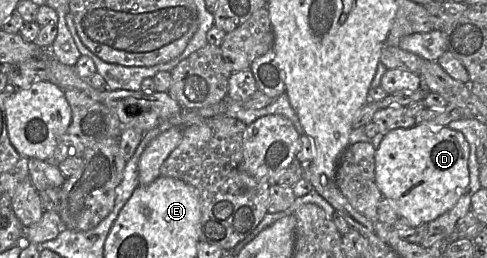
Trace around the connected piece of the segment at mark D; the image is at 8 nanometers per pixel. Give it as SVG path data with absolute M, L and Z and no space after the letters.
M416 124L387 133L375 152L375 180L400 218L417 227L434 221L459 201L469 186L470 146L459 131L438 124Z

